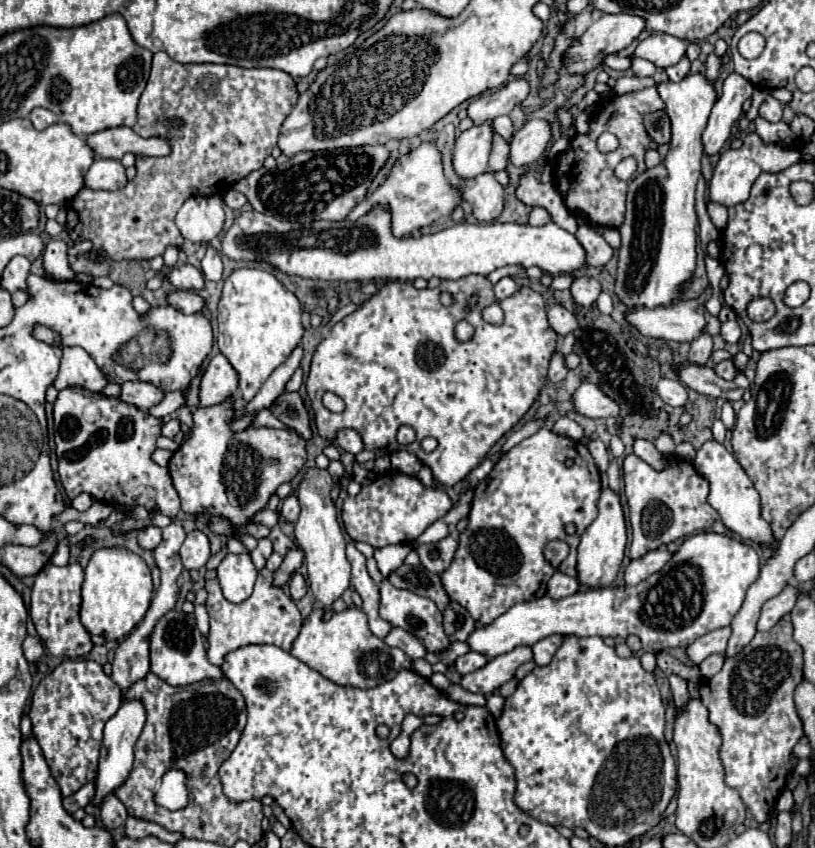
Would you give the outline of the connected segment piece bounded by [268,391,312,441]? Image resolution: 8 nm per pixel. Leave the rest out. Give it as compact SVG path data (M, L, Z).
M282 391L274 403L268 407L276 419L280 419L288 429L298 433L304 441L312 439L312 425L306 403L298 391Z

